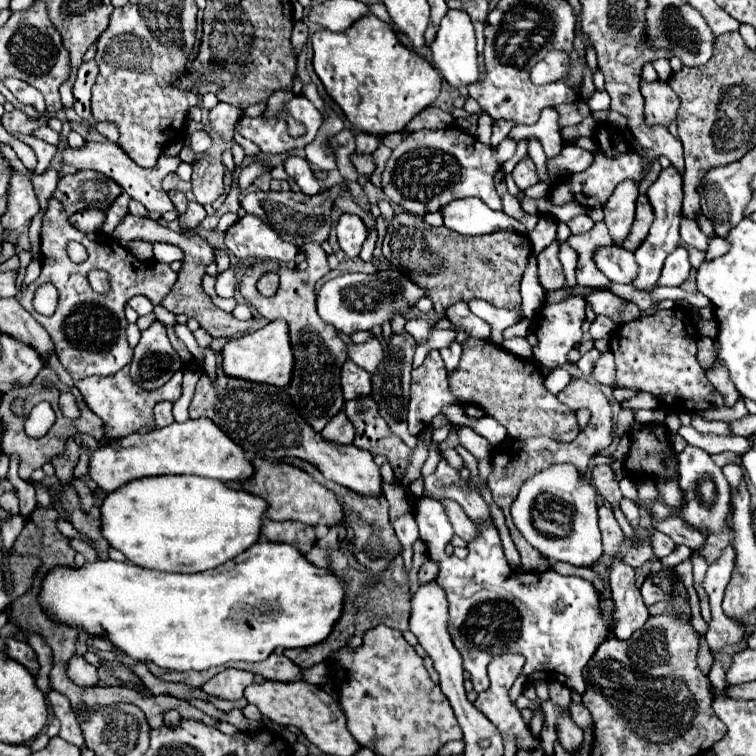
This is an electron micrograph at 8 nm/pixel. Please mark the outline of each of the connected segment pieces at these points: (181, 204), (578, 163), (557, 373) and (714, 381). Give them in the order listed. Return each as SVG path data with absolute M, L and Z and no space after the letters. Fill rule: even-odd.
M170 190L170 192L168 192L168 196L170 196L170 200L172 200L172 204L176 206L176 210L178 210L178 214L182 216L182 214L186 212L186 204L188 204L188 200L186 200L186 196L184 196L182 192L178 192L178 190Z
M566 146L558 156L546 160L546 168L548 168L548 176L558 180L560 174L564 172L572 172L572 174L582 172L584 168L588 168L590 162L592 162L592 154L588 150L582 150L578 146Z
M556 368L552 370L548 376L546 376L546 388L552 392L552 394L558 394L566 382L570 380L570 374L564 370L564 368Z
M720 358L714 360L714 366L706 370L706 378L710 380L710 384L724 396L726 400L726 406L732 406L736 400L738 400L738 390L736 386L732 384L732 378L728 374L728 368L720 362Z

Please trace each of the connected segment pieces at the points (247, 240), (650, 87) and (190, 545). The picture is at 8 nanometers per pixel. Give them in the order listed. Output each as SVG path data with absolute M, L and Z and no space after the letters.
M248 214L226 230L224 244L238 258L274 260L288 266L292 266L300 254L296 244L282 240L260 218Z
M658 80L652 84L642 82L640 90L644 96L644 120L646 120L646 124L670 128L670 124L676 120L676 114L680 108L680 100L672 92L672 88L668 84L660 84L660 80Z
M152 476L152 478L138 478L132 482L122 484L120 488L116 488L114 492L106 494L106 498L100 504L100 532L102 536L108 540L108 544L116 550L120 550L128 562L140 566L140 568L150 568L150 570L162 570L162 572L204 572L210 568L216 568L232 558L236 558L240 552L244 552L246 548L250 548L260 534L260 522L264 518L264 500L260 500L258 496L252 496L244 490L230 490L226 488L220 480L204 480L202 476Z

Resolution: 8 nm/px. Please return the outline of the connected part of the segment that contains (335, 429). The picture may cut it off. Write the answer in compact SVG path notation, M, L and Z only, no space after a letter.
M338 412L322 430L322 438L336 442L336 444L352 444L354 440L354 426L344 416L344 412Z

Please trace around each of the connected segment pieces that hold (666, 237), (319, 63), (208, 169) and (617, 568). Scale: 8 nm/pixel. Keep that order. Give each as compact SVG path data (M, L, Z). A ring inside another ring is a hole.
M676 166L664 168L662 174L658 176L656 184L652 184L652 188L646 192L646 196L654 208L656 220L654 220L646 240L634 252L636 262L638 262L638 274L632 280L632 286L638 290L646 290L646 288L652 288L656 284L666 256L678 248L678 242L680 242L680 208L682 208L682 172Z
M376 16L352 24L344 32L318 30L312 36L314 58L312 66L322 80L328 96L342 108L348 122L366 134L384 138L392 132L402 132L408 122L428 108L440 94L442 78L432 64L416 52L404 48L392 26Z
M204 156L194 162L192 192L198 204L214 204L214 200L224 194L224 174L226 166L218 158Z
M616 560L610 564L610 588L612 588L612 602L614 602L614 626L610 634L618 640L630 640L630 636L646 624L650 618L640 590L634 584L634 570L632 566Z

